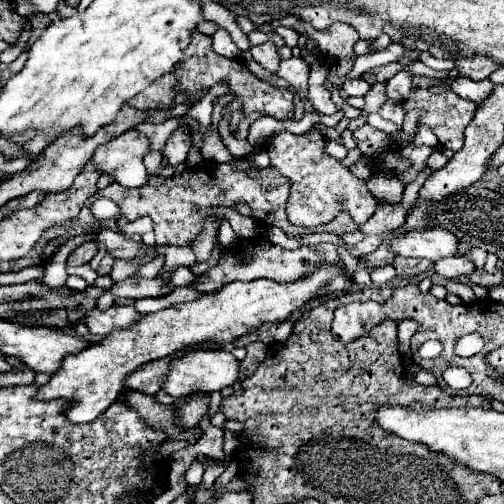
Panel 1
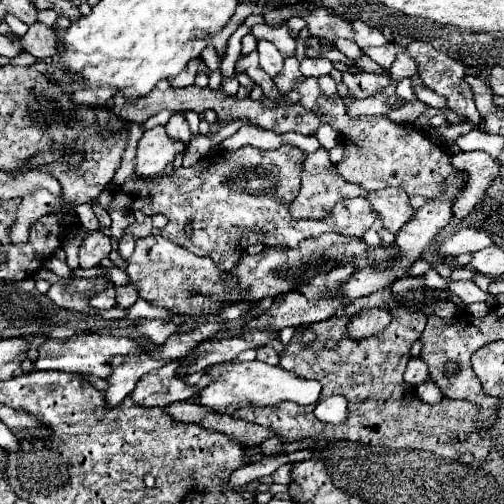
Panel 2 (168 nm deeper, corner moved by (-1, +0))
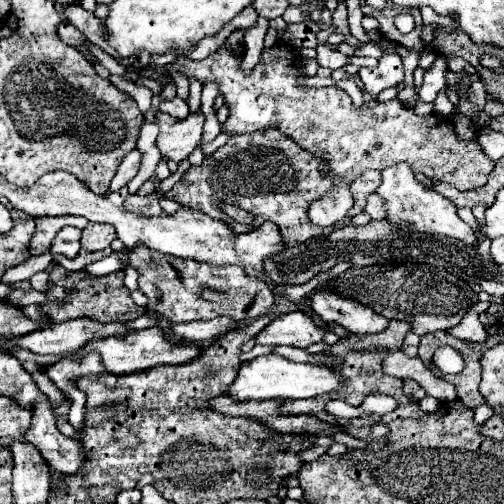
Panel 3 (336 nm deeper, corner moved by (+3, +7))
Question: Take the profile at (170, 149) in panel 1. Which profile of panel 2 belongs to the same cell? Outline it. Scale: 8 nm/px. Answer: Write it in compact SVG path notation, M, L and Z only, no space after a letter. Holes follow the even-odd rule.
M174 113L174 115L170 117L170 121L166 123L166 131L168 131L170 137L174 137L174 139L178 139L178 141L182 141L182 143L188 143L190 137L192 137L190 127L188 127L188 121L184 119L182 113Z

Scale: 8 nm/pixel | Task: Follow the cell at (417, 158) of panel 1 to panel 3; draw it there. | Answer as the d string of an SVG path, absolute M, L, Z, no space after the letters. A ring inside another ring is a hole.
M276 42L272 48L268 48L268 50L264 50L264 54L262 54L262 60L258 62L258 66L250 72L250 74L244 74L238 66L240 66L240 60L242 60L242 56L240 54L234 54L234 52L230 52L230 50L226 50L224 46L222 48L218 48L216 52L212 52L208 58L204 58L204 60L200 60L200 62L196 62L196 60L190 60L190 58L186 58L186 56L178 56L172 64L166 64L166 66L150 66L148 68L148 72L158 72L158 74L164 74L166 78L170 78L168 82L160 82L160 80L156 80L158 84L160 84L160 100L172 100L172 98L176 98L176 84L174 84L174 80L172 80L172 70L178 70L180 74L184 74L188 80L190 78L196 78L202 86L206 86L206 84L210 84L210 82L216 82L216 86L218 86L218 92L220 92L220 96L224 96L224 104L228 106L228 120L222 124L222 132L226 132L226 134L252 134L252 132L256 132L256 130L262 130L262 128L276 128L276 130L280 130L282 134L286 134L288 138L292 138L298 146L302 146L304 150L310 150L310 152L314 152L316 156L320 156L320 158L324 158L328 164L326 164L326 172L330 172L330 174L334 174L334 189L330 192L326 193L320 200L314 200L312 204L310 204L310 208L308 208L308 216L310 216L310 220L314 222L314 224L318 224L318 226L332 226L332 224L336 224L336 222L340 222L346 214L348 214L348 210L350 210L354 204L353 197L351 192L349 191L350 182L354 182L354 178L358 178L364 170L386 170L388 166L392 166L392 164L398 164L398 162L408 162L410 164L410 168L412 168L412 172L414 174L424 174L426 178L430 178L430 180L436 180L436 182L446 182L446 184L450 184L450 186L454 186L456 190L460 190L460 192L466 192L466 190L476 190L476 188L480 188L480 186L484 186L486 184L486 180L488 180L488 174L492 172L492 168L494 168L494 162L480 150L480 146L476 144L476 142L468 142L468 144L464 144L464 142L460 142L458 138L456 138L456 132L454 132L454 124L452 124L452 120L448 120L448 118L440 118L440 116L416 116L414 114L414 110L412 108L408 108L408 106L404 106L400 100L388 100L388 102L378 102L376 106L370 106L370 108L366 108L366 110L356 110L354 106L352 106L352 100L350 100L350 96L342 90L342 88L338 88L338 86L328 86L328 88L300 88L298 84L296 84L296 78L300 76L300 72L298 72L298 66L296 66L296 52L294 52L294 48L292 46L288 46L286 42Z

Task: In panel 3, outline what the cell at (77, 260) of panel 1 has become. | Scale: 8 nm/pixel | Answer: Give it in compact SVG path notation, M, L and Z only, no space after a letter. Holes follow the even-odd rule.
M88 222L88 226L82 230L82 238L80 244L84 250L88 252L96 252L96 250L104 250L110 246L110 242L116 238L116 232L110 224L96 224L96 222Z

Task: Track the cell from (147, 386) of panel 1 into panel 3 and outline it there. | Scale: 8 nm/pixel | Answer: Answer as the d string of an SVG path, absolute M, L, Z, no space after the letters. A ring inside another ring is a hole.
M290 312L280 316L276 322L270 322L262 332L258 332L252 340L260 346L296 346L306 348L314 342L320 342L324 336L324 328L318 328L304 312Z

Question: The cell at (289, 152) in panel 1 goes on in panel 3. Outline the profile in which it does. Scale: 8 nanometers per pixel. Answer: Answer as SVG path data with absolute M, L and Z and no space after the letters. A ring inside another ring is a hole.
M396 164L396 166L384 170L384 178L380 184L380 198L384 200L386 220L394 228L400 228L404 232L416 230L416 232L428 232L428 234L444 234L444 236L462 240L466 244L478 246L478 238L476 238L474 230L458 218L456 206L448 198L438 194L436 190L426 190L424 186L420 186L416 182L412 170L408 168L408 164Z

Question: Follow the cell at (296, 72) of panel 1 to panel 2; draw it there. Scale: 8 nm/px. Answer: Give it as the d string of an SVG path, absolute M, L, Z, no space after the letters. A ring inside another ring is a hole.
M324 57L320 59L304 59L302 65L300 65L300 71L306 75L306 77L322 77L322 75L328 75L332 71L332 63Z

